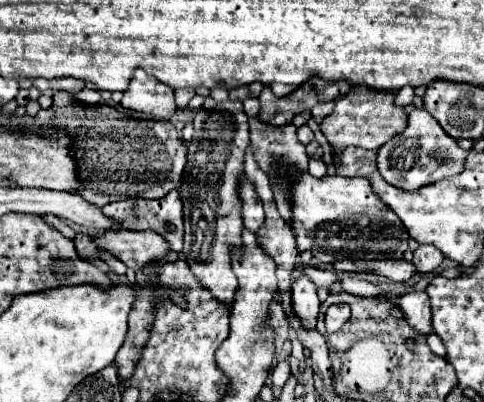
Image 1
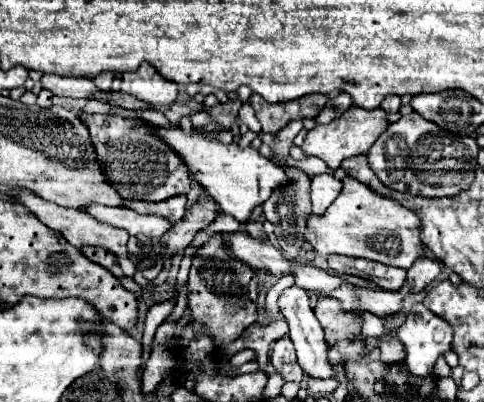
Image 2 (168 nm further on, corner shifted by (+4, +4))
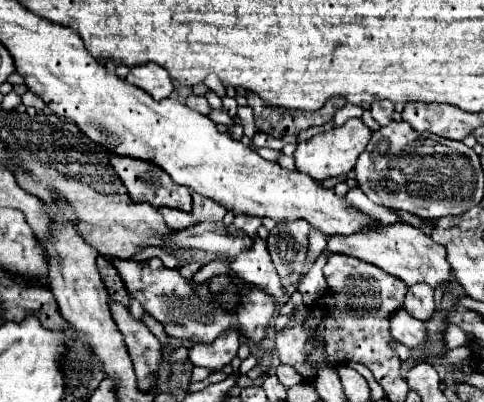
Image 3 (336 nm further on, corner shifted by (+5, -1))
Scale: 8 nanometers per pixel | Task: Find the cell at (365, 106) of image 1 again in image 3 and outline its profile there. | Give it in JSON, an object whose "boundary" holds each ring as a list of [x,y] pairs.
{"boundary":[[[349,119],[341,127],[335,127],[327,133],[319,133],[319,135],[315,135],[315,137],[297,145],[297,151],[293,155],[297,171],[311,173],[313,179],[347,175],[353,169],[353,165],[357,163],[357,157],[365,151],[371,135],[373,135],[373,131],[363,123],[363,119]]]}

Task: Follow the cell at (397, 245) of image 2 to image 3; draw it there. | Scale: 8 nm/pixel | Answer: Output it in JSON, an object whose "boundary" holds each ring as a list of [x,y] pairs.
{"boundary":[[[391,223],[391,225],[375,225],[375,229],[361,229],[361,233],[355,235],[337,235],[327,239],[325,253],[341,253],[355,259],[361,259],[365,263],[377,265],[385,273],[391,273],[405,281],[405,285],[415,283],[427,283],[431,287],[437,287],[439,283],[449,283],[451,279],[451,267],[445,259],[445,247],[435,243],[429,235],[425,235],[419,227],[413,227],[409,223]]]}

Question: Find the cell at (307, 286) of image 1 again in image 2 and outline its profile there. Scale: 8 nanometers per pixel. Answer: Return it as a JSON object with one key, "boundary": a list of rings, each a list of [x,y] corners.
{"boundary":[[[298,286],[286,288],[278,296],[278,308],[290,324],[290,340],[294,342],[294,348],[296,348],[296,354],[298,354],[298,364],[302,366],[302,370],[312,378],[332,378],[336,372],[334,372],[334,364],[328,358],[328,344],[324,340],[324,330],[322,330],[320,322],[316,320],[314,312],[308,304],[306,290],[302,290]]]}

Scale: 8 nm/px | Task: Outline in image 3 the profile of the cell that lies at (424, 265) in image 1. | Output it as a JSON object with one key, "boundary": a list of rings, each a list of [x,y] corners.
{"boundary":[[[411,285],[403,303],[405,309],[409,309],[409,313],[415,319],[429,319],[433,309],[435,309],[435,301],[433,301],[433,287],[429,285]]]}

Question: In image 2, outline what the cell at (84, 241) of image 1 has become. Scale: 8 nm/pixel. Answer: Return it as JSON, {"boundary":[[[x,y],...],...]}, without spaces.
{"boundary":[[[82,248],[82,254],[86,254],[92,262],[104,266],[106,270],[110,270],[116,278],[122,278],[124,272],[116,260],[116,256],[112,252],[108,252],[106,248]]]}

